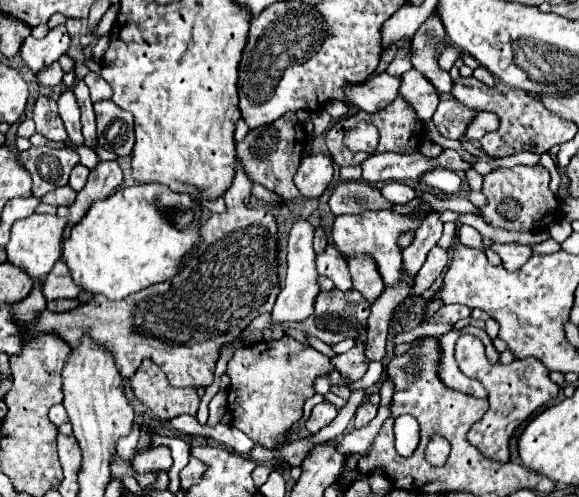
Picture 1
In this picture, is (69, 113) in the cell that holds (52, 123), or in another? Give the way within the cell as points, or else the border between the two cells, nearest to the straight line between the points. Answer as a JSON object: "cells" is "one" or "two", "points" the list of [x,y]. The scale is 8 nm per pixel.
{"cells":"two","points":[[57,100],[59,115],[62,119],[63,127],[66,129],[67,138]]}

